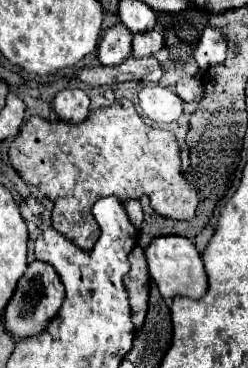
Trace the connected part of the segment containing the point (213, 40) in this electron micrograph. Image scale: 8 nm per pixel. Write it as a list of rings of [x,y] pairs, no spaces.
[[[206,27],[202,33],[202,39],[194,51],[194,59],[202,71],[218,65],[226,57],[226,41],[216,29]]]

